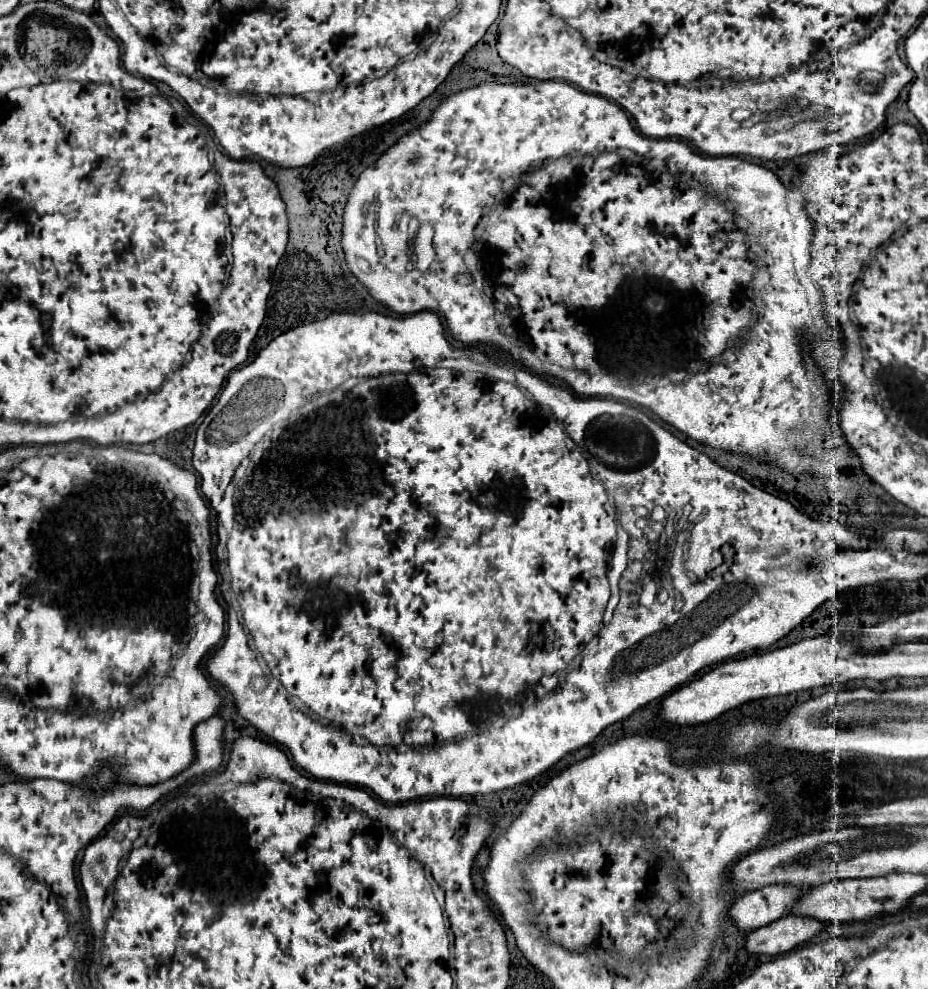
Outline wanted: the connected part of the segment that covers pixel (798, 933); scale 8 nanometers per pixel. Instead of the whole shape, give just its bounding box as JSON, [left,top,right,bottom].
[744,915,824,955]

